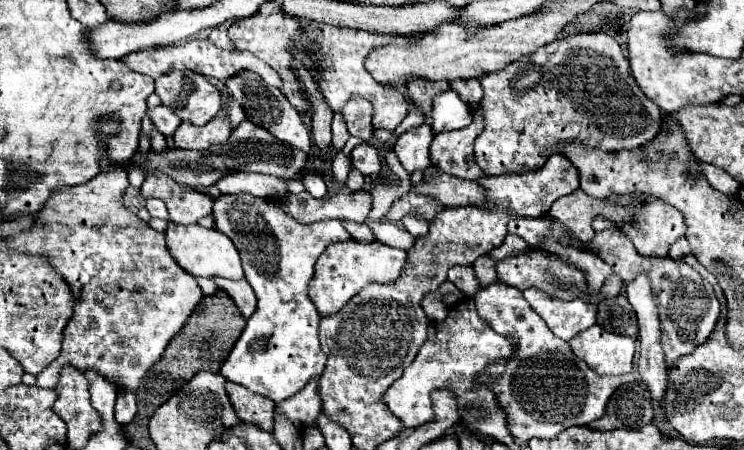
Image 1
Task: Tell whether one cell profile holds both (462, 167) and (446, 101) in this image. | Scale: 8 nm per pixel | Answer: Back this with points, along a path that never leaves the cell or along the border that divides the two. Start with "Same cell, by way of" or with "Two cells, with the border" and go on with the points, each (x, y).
Two cells, with the border (434, 135), (450, 132), (451, 130), (458, 130), (461, 128), (465, 128), (465, 126), (468, 126), (472, 122), (472, 112), (470, 109), (470, 105)

